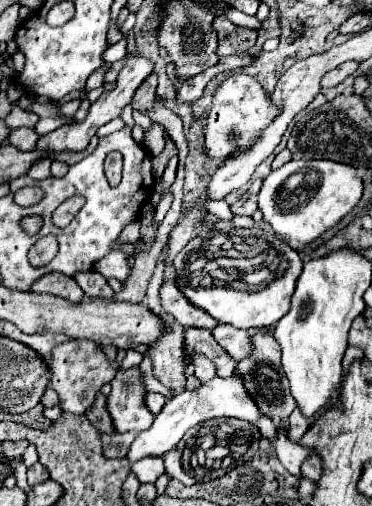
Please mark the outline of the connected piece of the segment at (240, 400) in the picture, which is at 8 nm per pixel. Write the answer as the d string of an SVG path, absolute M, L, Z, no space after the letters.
M235 375L229 379L215 377L207 383L201 383L195 391L183 391L183 393L175 395L173 399L169 399L165 403L165 407L161 409L161 413L155 417L153 425L147 431L141 431L137 435L127 457L131 459L131 463L135 463L143 457L161 457L161 455L165 455L165 451L171 451L191 427L195 427L197 423L203 423L207 419L213 419L213 417L237 417L237 419L245 419L255 425L261 417L261 411L257 409L255 401L245 391L243 381L239 377L235 377Z

